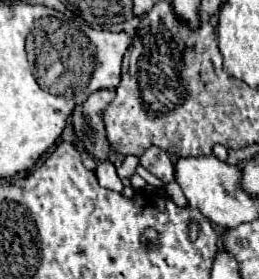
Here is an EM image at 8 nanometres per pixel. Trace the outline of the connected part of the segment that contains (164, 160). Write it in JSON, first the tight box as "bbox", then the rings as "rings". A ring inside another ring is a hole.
{"bbox":[141,146,175,184],"rings":[[[149,146],[143,156],[141,156],[141,164],[151,172],[155,174],[157,178],[165,180],[165,184],[173,182],[175,180],[175,164],[173,160],[169,158],[169,154],[157,146]]]}

